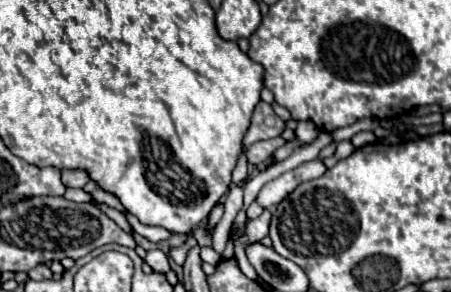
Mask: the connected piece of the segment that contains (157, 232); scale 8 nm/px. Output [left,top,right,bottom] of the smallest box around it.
[125,212,172,243]

